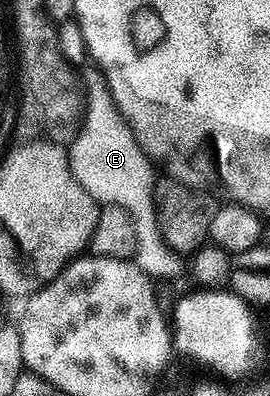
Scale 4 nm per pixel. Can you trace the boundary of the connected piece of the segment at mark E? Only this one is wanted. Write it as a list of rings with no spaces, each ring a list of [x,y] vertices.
[[[89,68],[88,71],[83,71],[82,78],[86,83],[84,120],[75,140],[70,143],[68,155],[73,176],[97,204],[126,208],[126,212],[130,212],[134,220],[134,232],[138,232],[134,261],[149,278],[159,280],[172,278],[183,270],[185,273],[185,259],[166,244],[160,225],[156,222],[154,192],[158,174],[152,171],[152,159],[144,153],[127,120],[122,116],[104,75],[95,68]]]

